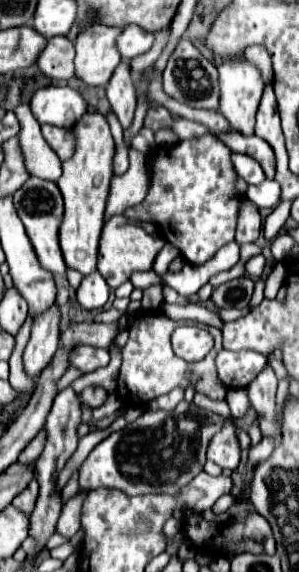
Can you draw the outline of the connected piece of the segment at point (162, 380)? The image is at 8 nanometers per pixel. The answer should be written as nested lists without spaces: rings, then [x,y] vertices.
[[[139,312],[135,314],[137,322],[129,328],[129,342],[123,346],[123,364],[119,370],[119,382],[117,382],[117,396],[125,402],[125,400],[139,400],[139,402],[149,402],[161,394],[171,392],[173,388],[189,388],[193,386],[195,392],[201,392],[205,396],[209,396],[211,400],[225,400],[225,384],[217,378],[217,370],[215,370],[215,356],[223,350],[221,344],[221,330],[211,328],[201,324],[203,328],[207,328],[213,336],[215,336],[215,346],[213,350],[195,364],[189,364],[181,358],[177,358],[171,350],[171,332],[185,322],[175,322],[159,312]]]

